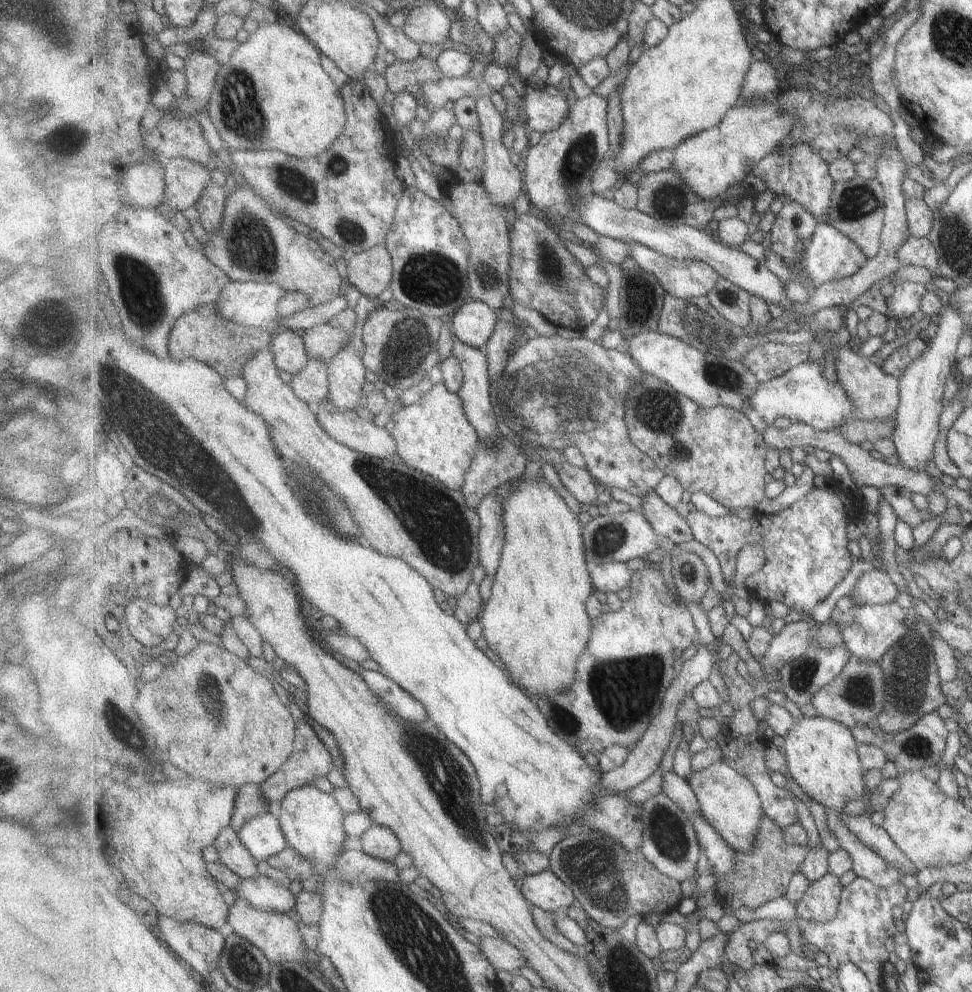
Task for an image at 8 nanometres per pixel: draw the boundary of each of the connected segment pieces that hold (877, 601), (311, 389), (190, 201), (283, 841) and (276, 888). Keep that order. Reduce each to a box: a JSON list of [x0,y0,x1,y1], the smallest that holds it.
[[850,569,899,605],[290,358,330,405],[166,157,211,211],[238,811,290,861],[233,873,298,913]]

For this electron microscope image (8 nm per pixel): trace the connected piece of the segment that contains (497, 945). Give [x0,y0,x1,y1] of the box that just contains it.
[480,937,527,973]

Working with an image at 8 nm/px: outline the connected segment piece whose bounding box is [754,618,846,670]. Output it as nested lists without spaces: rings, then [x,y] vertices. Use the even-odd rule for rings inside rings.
[[[806,618],[797,623],[787,623],[773,637],[766,653],[754,657],[754,660],[759,662],[762,669],[773,667],[781,670],[796,658],[803,657],[812,645],[824,649],[845,647],[846,640],[836,622],[827,620],[824,623],[812,623],[811,619]]]

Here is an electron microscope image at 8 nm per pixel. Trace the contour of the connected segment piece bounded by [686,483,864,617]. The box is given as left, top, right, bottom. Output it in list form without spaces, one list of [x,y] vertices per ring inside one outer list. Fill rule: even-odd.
[[[832,483],[829,486],[829,490],[825,490],[825,488],[817,488],[817,487],[812,487],[811,491],[809,491],[806,495],[804,495],[802,498],[797,499],[796,501],[792,502],[787,508],[781,509],[780,512],[772,514],[772,515],[767,515],[767,513],[761,514],[761,516],[755,516],[748,518],[748,519],[743,519],[737,516],[736,514],[731,514],[729,513],[726,516],[720,516],[720,517],[712,517],[709,516],[709,514],[706,514],[703,511],[699,511],[695,509],[694,511],[691,511],[691,514],[687,516],[687,522],[689,523],[689,526],[691,527],[691,530],[693,531],[694,538],[697,541],[700,541],[703,545],[708,547],[716,556],[718,559],[718,562],[720,563],[723,576],[726,581],[729,582],[731,588],[733,588],[732,584],[732,578],[733,578],[733,573],[736,572],[736,566],[738,563],[738,554],[741,552],[741,549],[744,546],[747,545],[754,545],[754,544],[760,544],[763,546],[763,548],[766,550],[766,557],[768,558],[768,561],[766,562],[765,568],[763,570],[760,570],[758,573],[752,574],[747,580],[745,586],[747,586],[750,595],[755,596],[763,602],[768,603],[769,601],[777,601],[777,602],[782,602],[783,604],[786,604],[789,606],[790,609],[796,610],[797,612],[802,612],[805,614],[805,616],[809,616],[811,612],[813,612],[813,608],[819,604],[819,602],[823,602],[831,592],[835,591],[835,586],[849,574],[849,570],[851,570],[851,566],[853,566],[853,560],[851,558],[851,552],[849,552],[849,531],[848,531],[848,526],[851,520],[853,520],[855,517],[858,517],[860,513],[862,513],[864,510],[863,508],[863,500],[860,494],[856,495],[848,490],[845,490],[843,488],[840,488],[838,485],[835,483]]]

